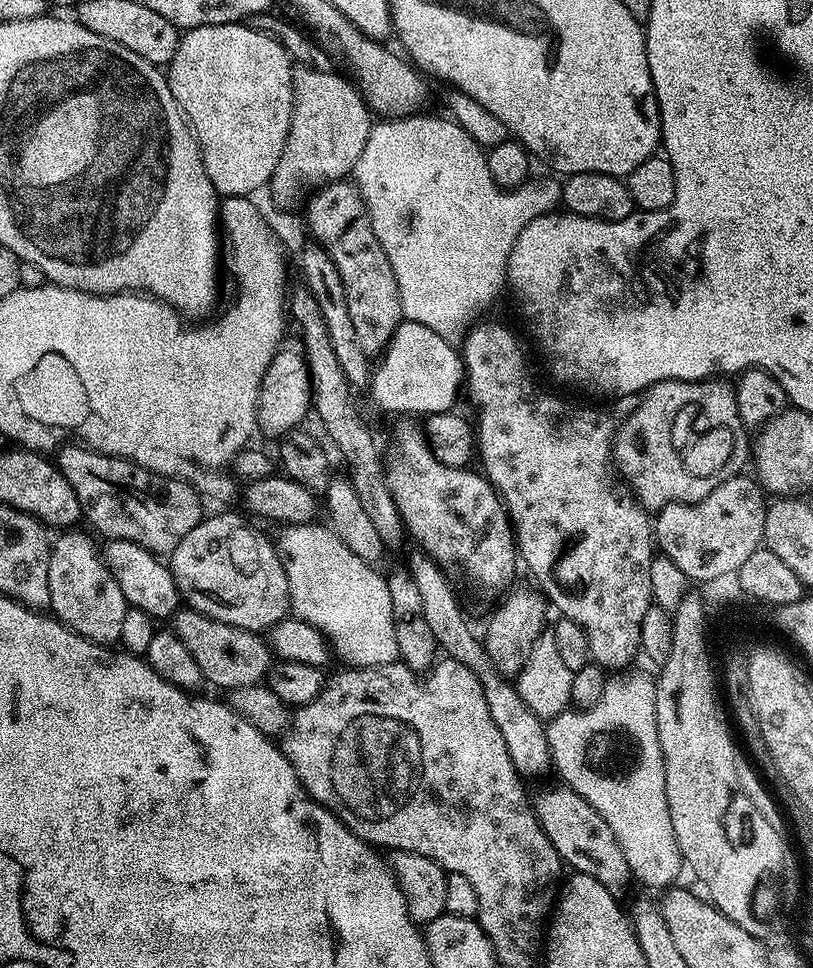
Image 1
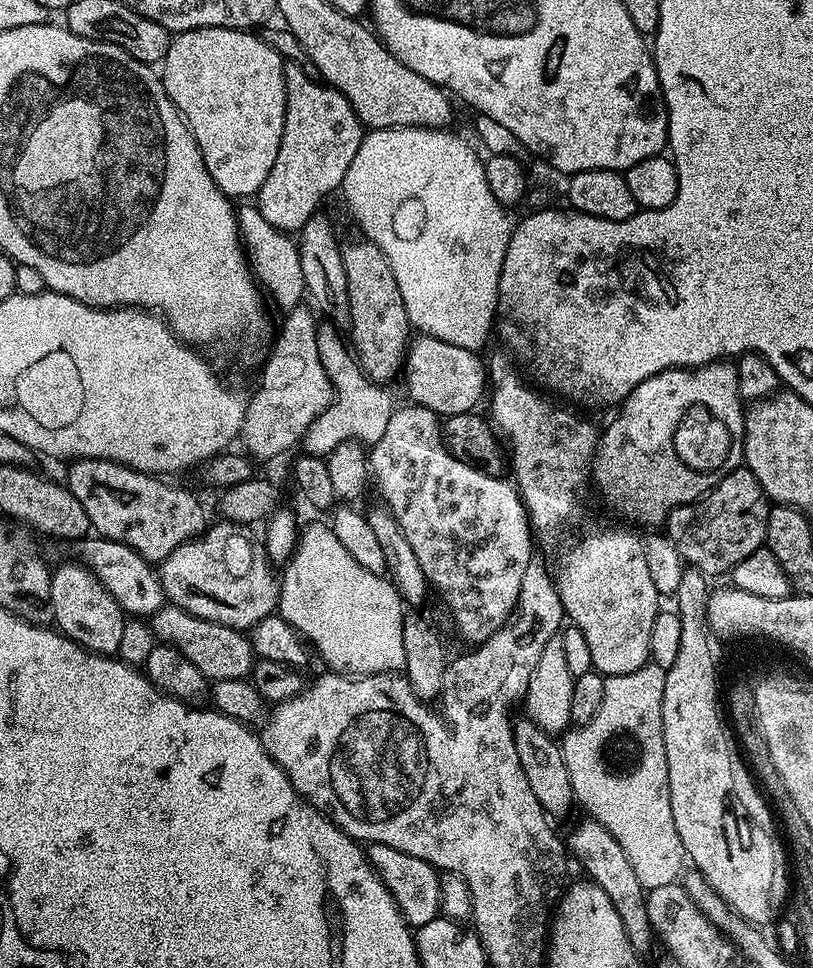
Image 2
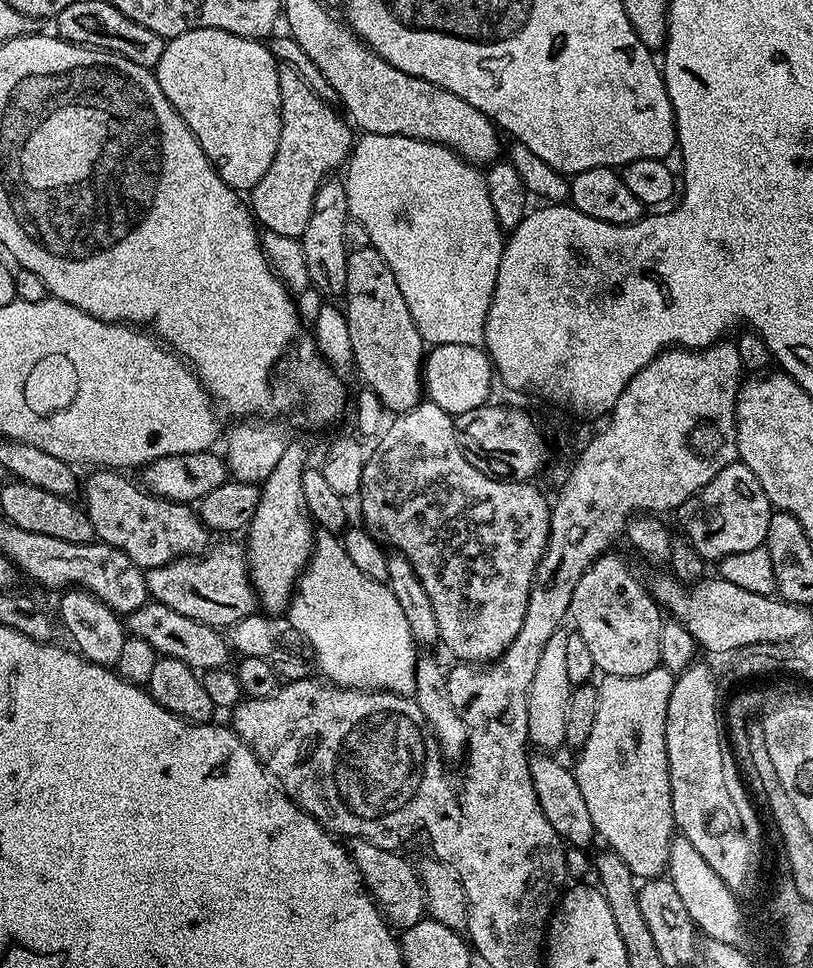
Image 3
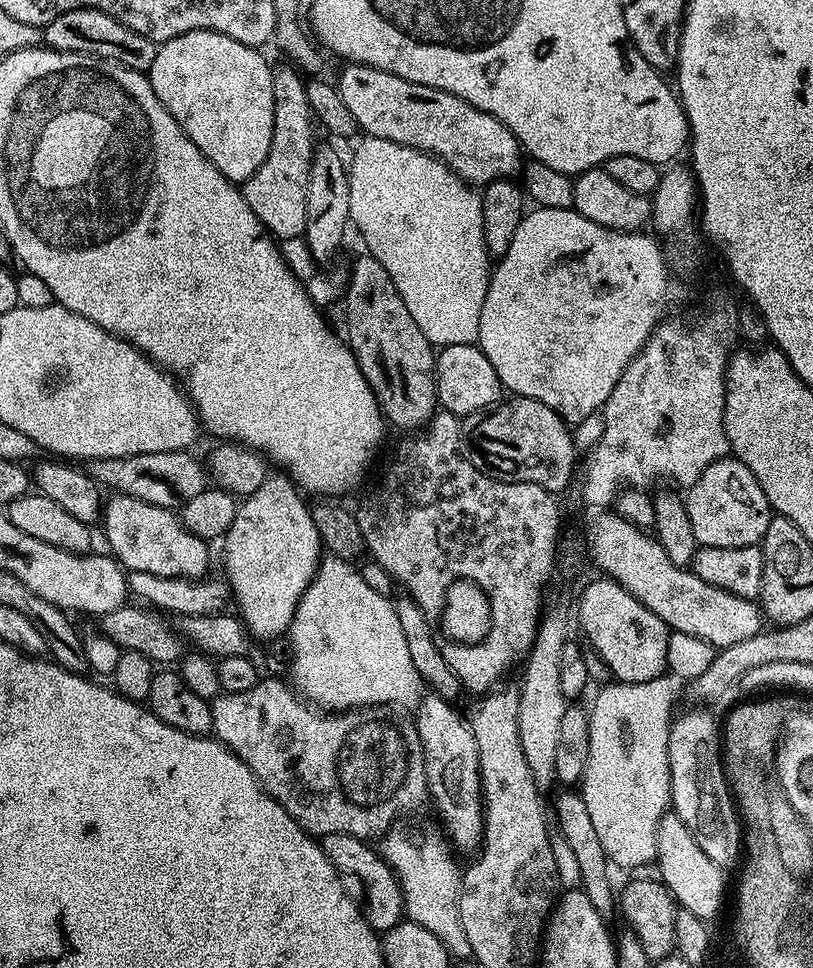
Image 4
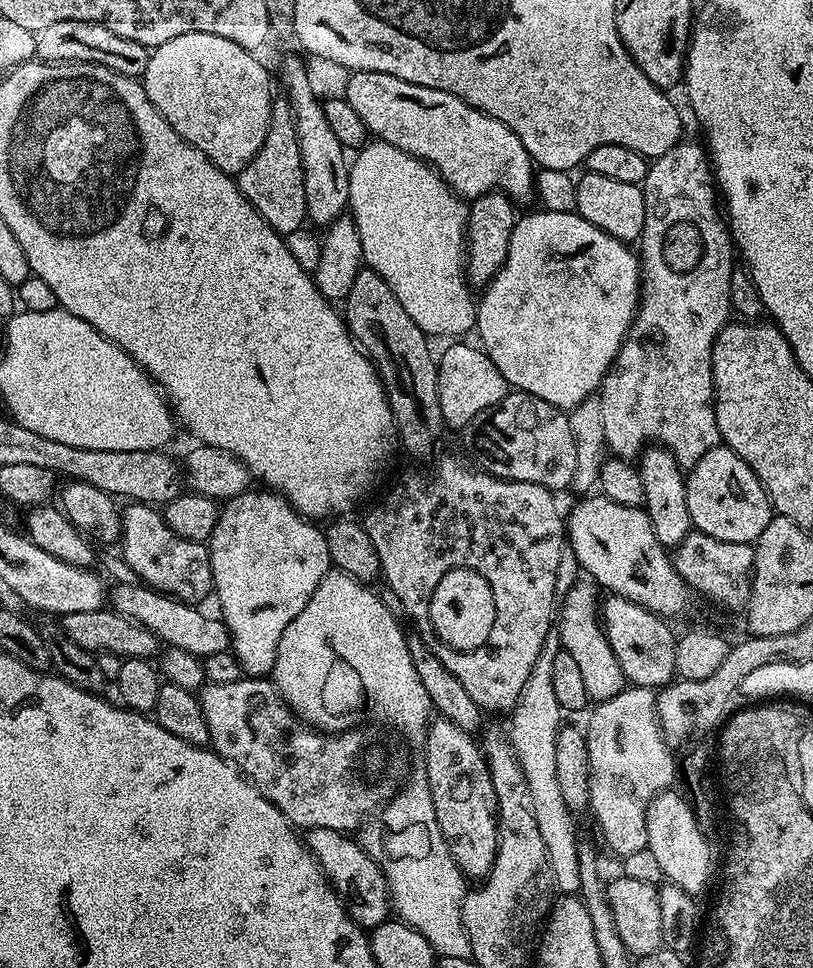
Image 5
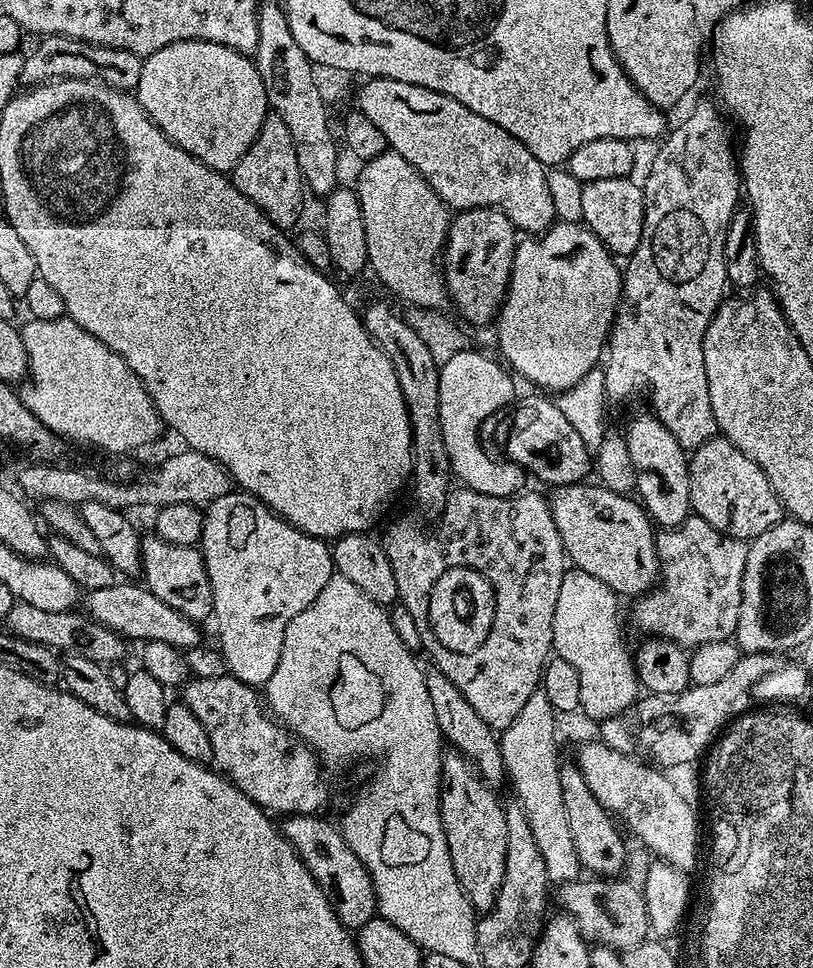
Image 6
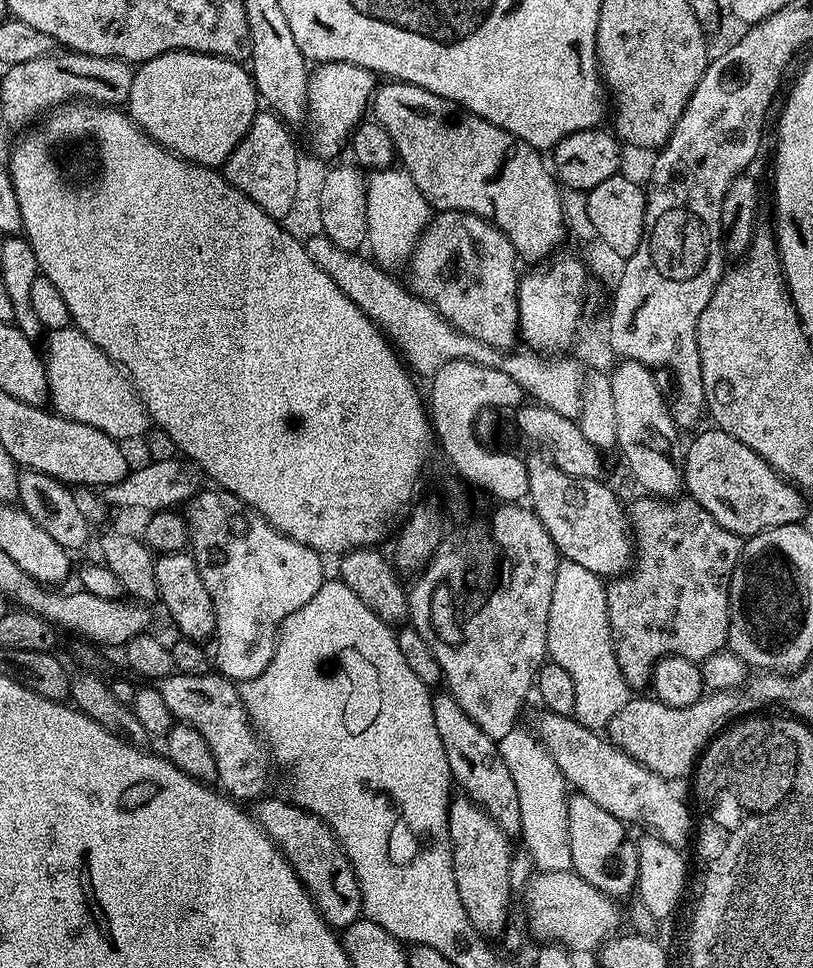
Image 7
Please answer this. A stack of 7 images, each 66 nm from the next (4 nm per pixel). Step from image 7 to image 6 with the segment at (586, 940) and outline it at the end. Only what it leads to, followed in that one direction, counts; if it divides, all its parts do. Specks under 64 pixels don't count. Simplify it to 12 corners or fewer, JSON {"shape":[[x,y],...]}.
{"shape":[[581,878],[554,900],[585,940],[627,950],[649,939],[644,893]]}

